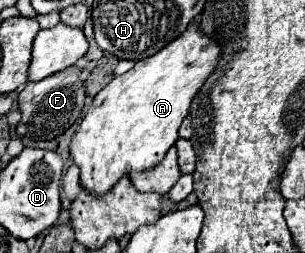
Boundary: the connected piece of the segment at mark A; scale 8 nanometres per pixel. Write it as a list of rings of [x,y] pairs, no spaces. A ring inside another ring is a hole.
[[[193,20],[181,34],[181,38],[175,38],[169,46],[165,46],[151,58],[137,62],[127,74],[115,76],[93,98],[77,134],[71,140],[71,158],[81,168],[81,186],[95,196],[103,196],[107,190],[111,190],[111,186],[117,184],[117,180],[123,174],[129,174],[133,170],[149,170],[157,166],[167,154],[167,150],[177,142],[179,126],[183,118],[189,114],[193,98],[205,84],[205,78],[209,78],[217,70],[219,60],[221,60],[219,42],[203,34],[199,22]]]

